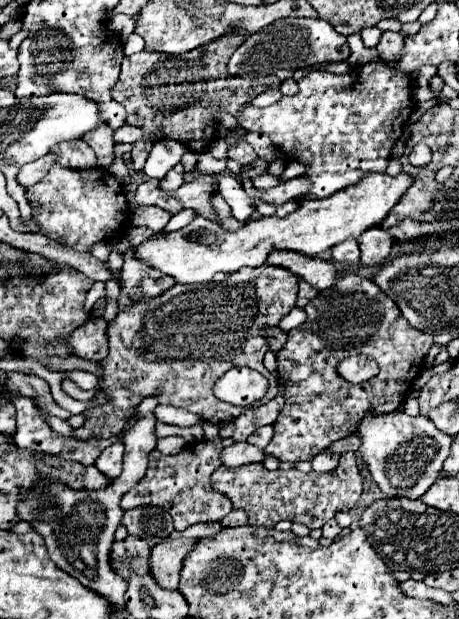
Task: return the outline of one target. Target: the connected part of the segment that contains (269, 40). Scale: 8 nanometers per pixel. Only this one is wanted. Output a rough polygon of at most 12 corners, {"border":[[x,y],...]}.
{"border":[[278,19],[230,57],[232,75],[276,75],[348,59],[324,19]]}

